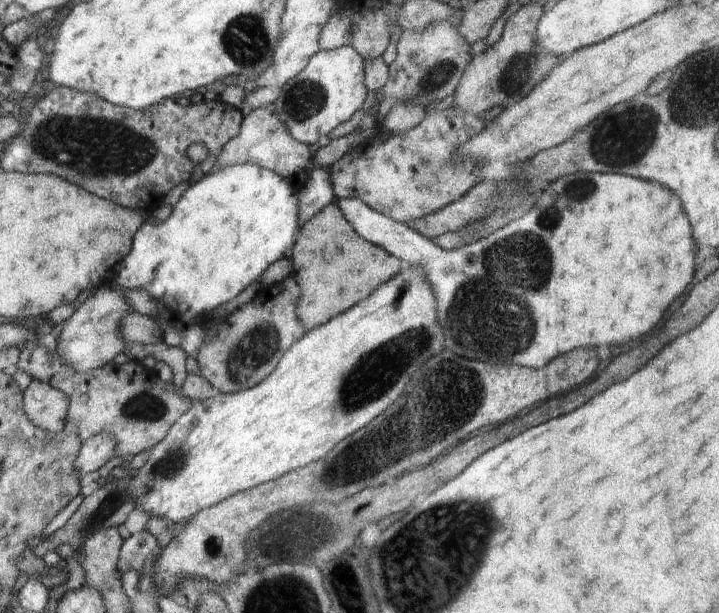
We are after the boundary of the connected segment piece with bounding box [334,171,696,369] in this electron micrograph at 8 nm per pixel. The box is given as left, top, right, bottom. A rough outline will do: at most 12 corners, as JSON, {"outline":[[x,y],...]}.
{"outline":[[586,171],[424,265],[444,349],[537,369],[646,334],[686,290],[680,200]]}

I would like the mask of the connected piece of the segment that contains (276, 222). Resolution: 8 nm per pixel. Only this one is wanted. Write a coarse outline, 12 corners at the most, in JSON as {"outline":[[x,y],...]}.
{"outline":[[252,163],[147,221],[114,281],[195,357],[215,308],[292,252],[298,188]]}

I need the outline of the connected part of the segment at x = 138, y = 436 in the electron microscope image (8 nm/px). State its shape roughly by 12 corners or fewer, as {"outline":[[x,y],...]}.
{"outline":[[59,360],[82,442],[113,434],[130,460],[192,404],[138,360],[88,372]]}

